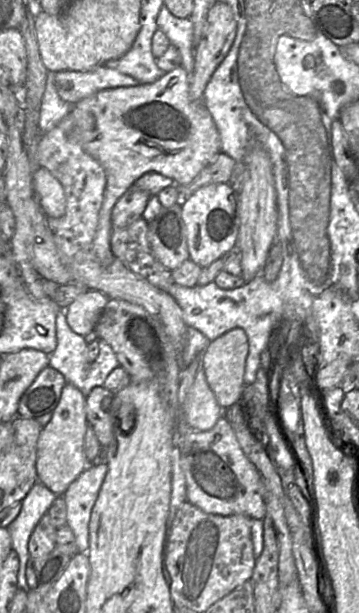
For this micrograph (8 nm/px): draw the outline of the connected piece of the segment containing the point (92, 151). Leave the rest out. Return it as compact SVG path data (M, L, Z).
M179 66L153 83L101 90L81 99L71 108L82 148L96 159L106 172L106 188L92 242L93 251L103 266L109 266L115 259L110 245L113 207L137 179L148 172L157 172L171 178L175 185L183 187L221 152L220 135L211 114L203 103L190 99L189 85L190 75Z

